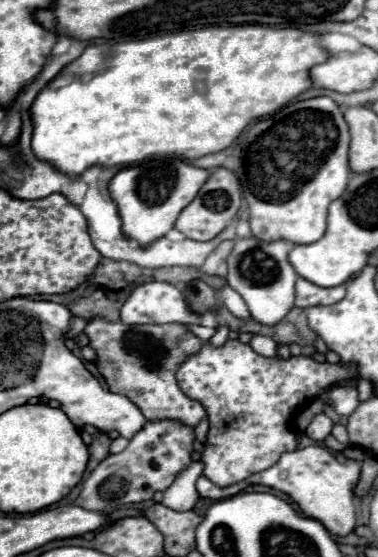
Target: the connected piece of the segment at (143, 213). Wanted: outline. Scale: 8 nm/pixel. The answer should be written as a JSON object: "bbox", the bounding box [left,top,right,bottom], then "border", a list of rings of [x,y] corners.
{"bbox":[109,159,209,247],"border":[[[149,159],[135,167],[121,169],[109,183],[111,199],[119,209],[119,217],[123,223],[123,233],[127,239],[137,241],[141,247],[151,245],[159,237],[163,237],[169,229],[173,229],[175,219],[187,207],[199,187],[207,181],[209,171],[193,167],[181,159]]]}

